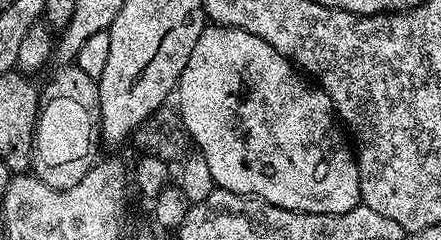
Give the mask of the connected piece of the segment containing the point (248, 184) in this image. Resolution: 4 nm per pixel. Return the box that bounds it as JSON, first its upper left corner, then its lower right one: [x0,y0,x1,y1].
[177,25,360,215]

